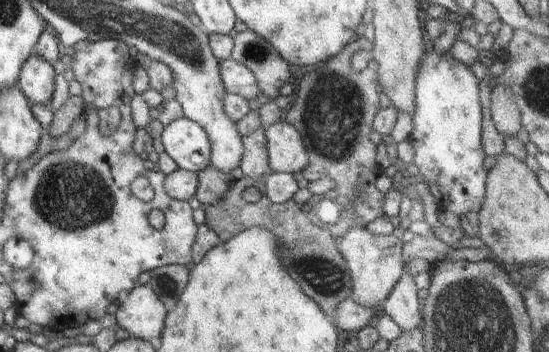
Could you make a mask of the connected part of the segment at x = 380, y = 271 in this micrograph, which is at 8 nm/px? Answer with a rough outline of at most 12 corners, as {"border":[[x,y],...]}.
{"border":[[351,227],[339,250],[353,300],[378,311],[402,278],[403,242]]}

